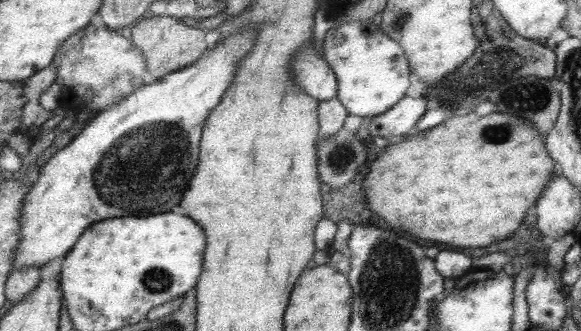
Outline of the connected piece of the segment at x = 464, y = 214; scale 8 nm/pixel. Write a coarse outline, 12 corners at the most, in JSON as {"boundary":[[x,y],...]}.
{"boundary":[[518,115],[448,117],[367,178],[392,229],[513,236],[554,174]]}

